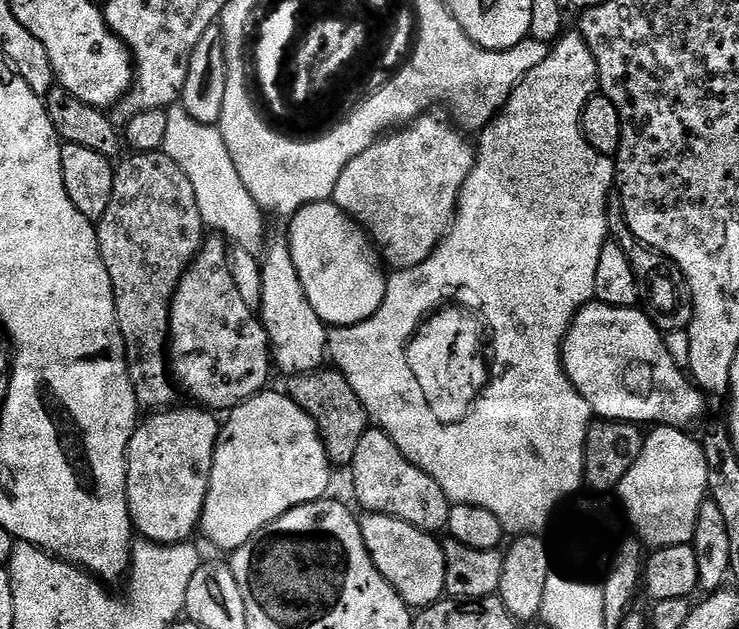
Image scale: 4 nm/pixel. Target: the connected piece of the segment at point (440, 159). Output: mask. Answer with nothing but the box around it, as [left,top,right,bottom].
[332,114,475,271]

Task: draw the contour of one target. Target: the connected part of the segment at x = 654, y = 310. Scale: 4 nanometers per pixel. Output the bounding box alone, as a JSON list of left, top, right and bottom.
[608,194,692,334]

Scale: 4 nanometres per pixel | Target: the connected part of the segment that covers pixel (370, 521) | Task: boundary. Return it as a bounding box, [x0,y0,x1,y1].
[359,514,444,610]

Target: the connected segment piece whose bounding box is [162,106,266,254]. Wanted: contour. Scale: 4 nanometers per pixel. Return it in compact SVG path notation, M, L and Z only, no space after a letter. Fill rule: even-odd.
M173 106L166 111L166 142L162 150L179 166L182 174L190 178L190 186L194 186L194 198L198 198L198 210L204 219L205 229L227 238L235 247L242 250L263 253L266 247L266 235L264 236L266 213L258 206L258 202L254 202L254 198L250 198L250 190L246 190L242 177L238 175L234 158L230 158L230 150L226 150L226 138L222 138L219 127L197 122L194 118L190 118L190 114L186 114L184 108Z

